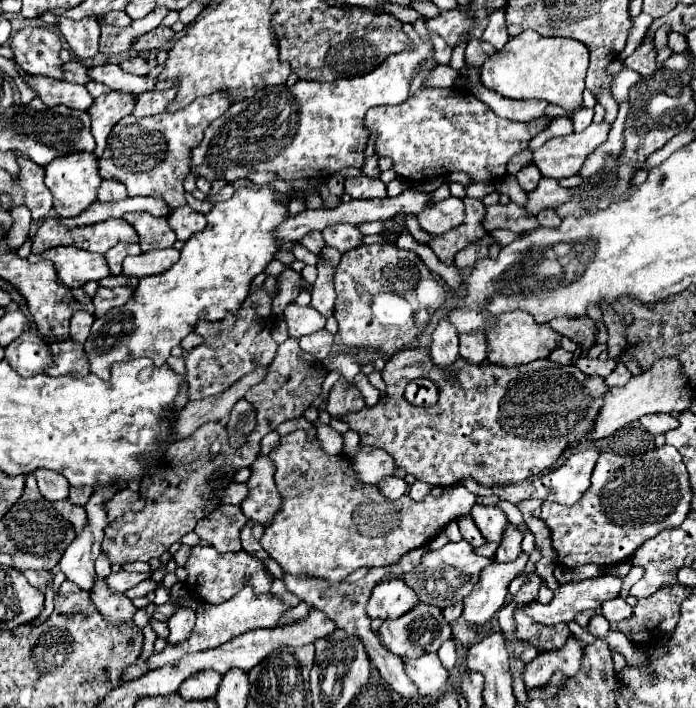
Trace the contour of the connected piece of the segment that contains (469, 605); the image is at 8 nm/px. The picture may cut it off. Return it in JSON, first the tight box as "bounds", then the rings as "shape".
{"bounds":[462,553,528,625],"shape":[[[520,553],[520,557],[516,561],[510,561],[508,565],[492,561],[492,565],[488,565],[484,573],[480,573],[480,581],[474,585],[472,593],[464,599],[462,617],[476,625],[486,623],[498,609],[504,607],[508,585],[518,573],[524,571],[526,563],[528,563],[526,553]]]}

